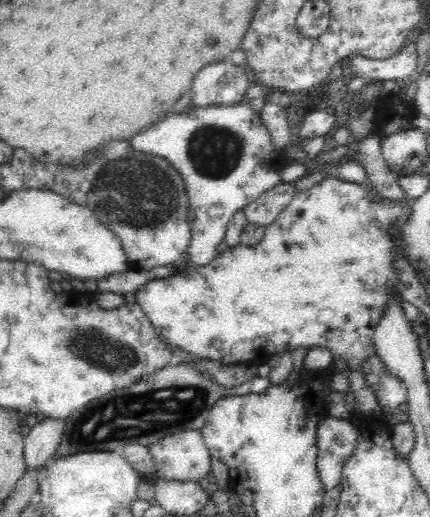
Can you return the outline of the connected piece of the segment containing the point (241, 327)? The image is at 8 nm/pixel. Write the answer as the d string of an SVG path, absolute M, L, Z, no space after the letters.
M326 178L309 190L297 193L291 204L281 212L281 215L265 227L265 236L261 240L261 244L255 246L255 248L245 247L244 245L228 248L226 252L219 253L205 266L191 268L183 275L149 281L135 292L130 300L139 304L139 307L147 315L147 319L170 344L179 346L181 350L187 350L187 352L191 352L199 358L218 360L224 365L247 361L262 365L267 363L271 356L277 354L277 352L289 353L291 350L301 347L306 348L306 350L311 347L326 348L331 351L333 359L341 359L345 363L345 366L343 366L344 376L349 381L350 388L355 395L355 402L360 406L360 410L373 420L380 421L384 419L381 406L379 406L374 392L368 386L362 366L369 357L376 354L374 345L375 327L381 322L385 310L389 308L389 303L393 299L399 299L399 302L401 302L400 292L396 290L398 272L394 262L399 253L408 262L407 245L405 245L405 239L403 239L402 226L413 214L412 201L407 199L398 199L397 201L383 199L383 197L379 197L379 194L371 192L371 189L365 184L340 182L335 178Z

